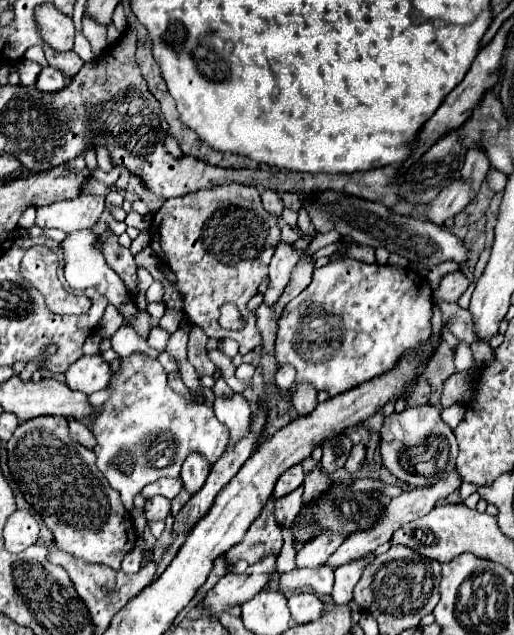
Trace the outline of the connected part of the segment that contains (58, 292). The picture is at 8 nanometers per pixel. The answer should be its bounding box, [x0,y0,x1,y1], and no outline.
[21,246,91,314]

